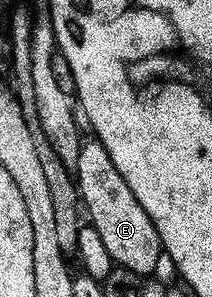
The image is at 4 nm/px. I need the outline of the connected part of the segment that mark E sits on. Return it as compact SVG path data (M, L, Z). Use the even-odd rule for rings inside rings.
M89 138L81 143L74 177L83 211L87 219L88 216L92 219L89 220L90 227L98 230L113 265L133 271L143 278L151 277L156 271L162 251L158 230L154 222L150 222L150 214L142 210L142 202L134 198L134 190L126 186L126 178L118 174L118 166L110 162L110 154L106 154L106 146L102 146L100 140Z

